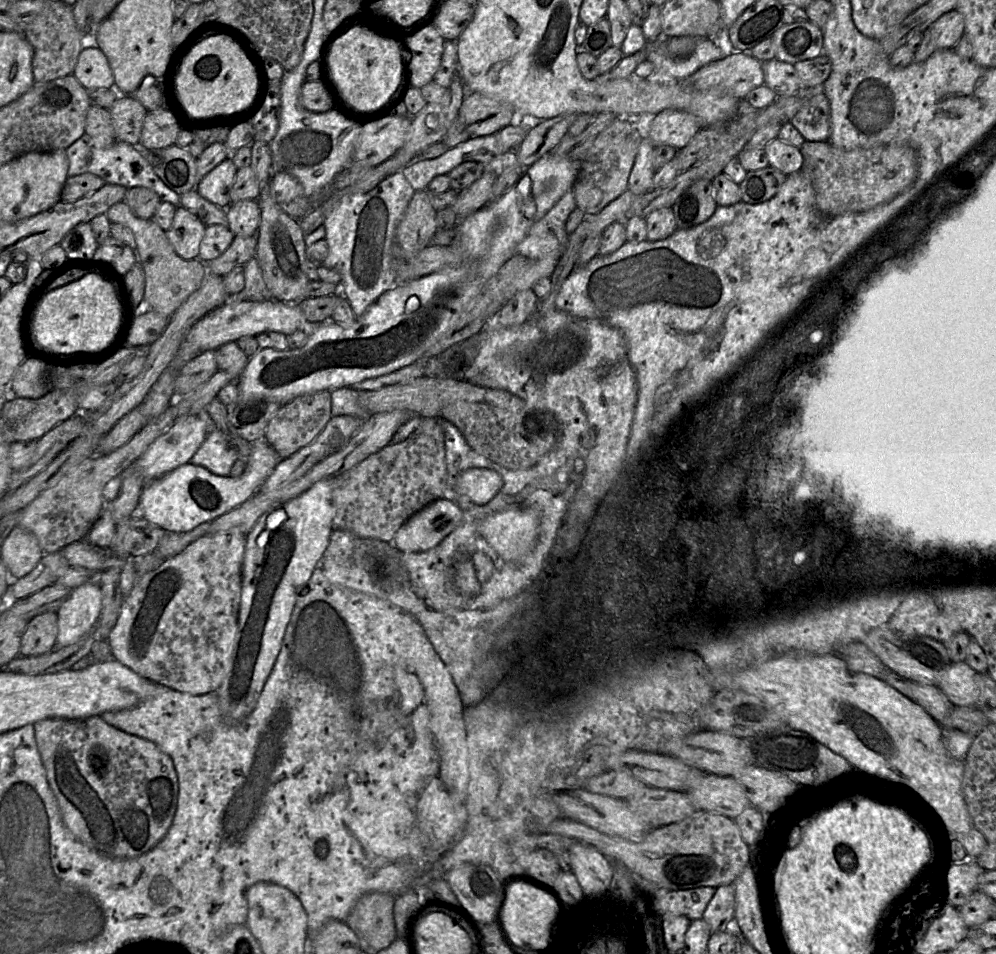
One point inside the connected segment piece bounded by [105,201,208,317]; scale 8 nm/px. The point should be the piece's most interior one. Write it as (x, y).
(170, 279)

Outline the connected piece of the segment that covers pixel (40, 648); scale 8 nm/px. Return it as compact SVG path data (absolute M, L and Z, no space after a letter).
M45 611L29 620L20 641L22 656L37 656L56 646L58 617L56 611Z

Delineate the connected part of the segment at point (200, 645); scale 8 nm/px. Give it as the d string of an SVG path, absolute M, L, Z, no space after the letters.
M229 529L226 531L205 535L190 544L180 553L167 558L154 571L138 578L132 590L128 594L125 594L119 617L115 626L110 632L107 641L113 652L113 658L129 667L140 676L156 684L161 684L193 695L216 692L225 675L229 671L231 664L231 656L237 633L241 602L245 545L245 532L241 529Z

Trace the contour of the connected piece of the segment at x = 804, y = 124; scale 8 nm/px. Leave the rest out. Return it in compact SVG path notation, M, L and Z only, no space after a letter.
M824 93L807 99L790 121L808 141L828 141L831 135L831 106Z

